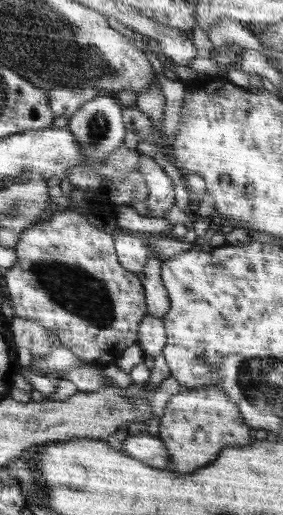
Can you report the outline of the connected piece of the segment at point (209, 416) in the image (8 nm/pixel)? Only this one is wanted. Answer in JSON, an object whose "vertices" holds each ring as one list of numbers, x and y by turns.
{"vertices":[[219,386,199,389,182,389,171,397,161,419,157,433,168,449,169,467,163,471,189,474,216,461,220,452,228,447,245,447,249,444,250,425,245,425,237,405,227,399]]}

